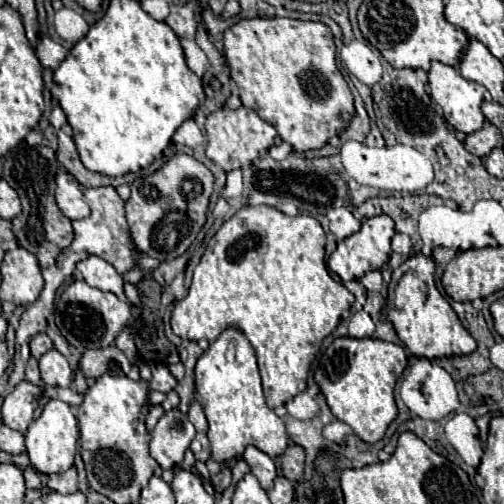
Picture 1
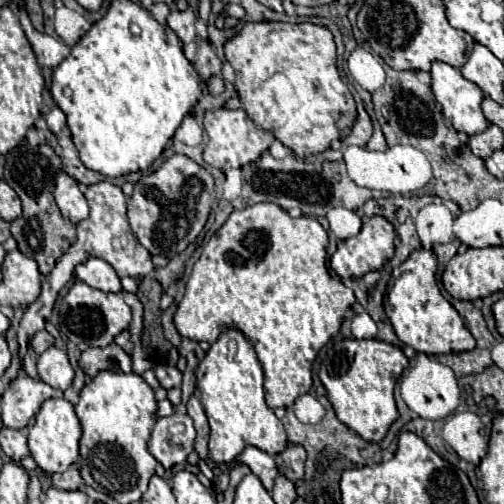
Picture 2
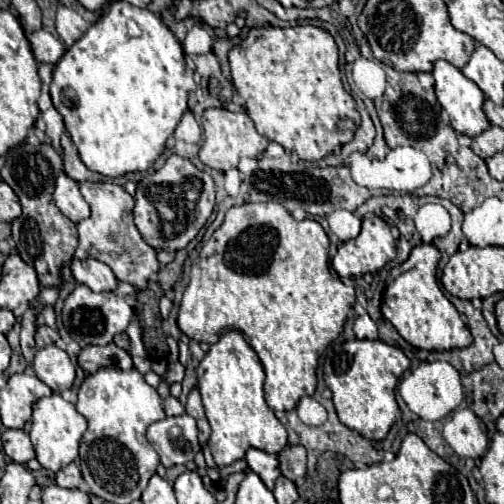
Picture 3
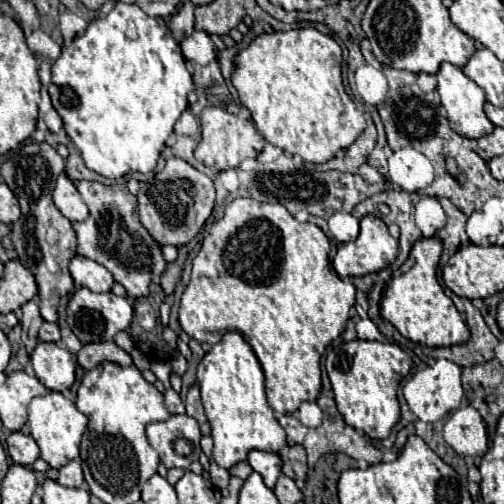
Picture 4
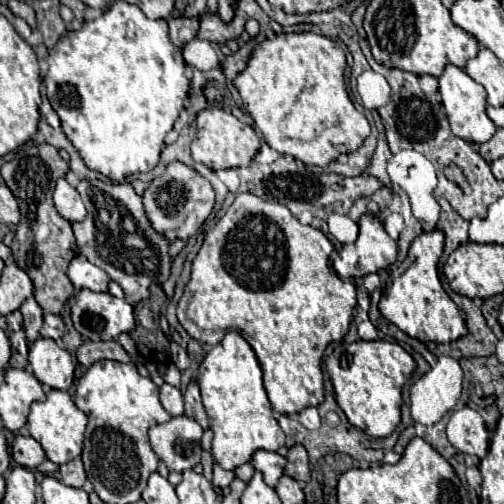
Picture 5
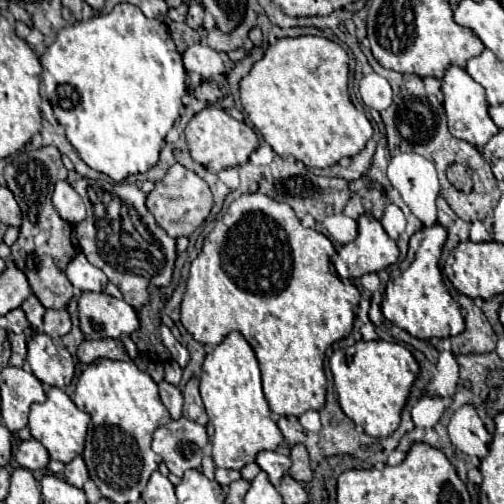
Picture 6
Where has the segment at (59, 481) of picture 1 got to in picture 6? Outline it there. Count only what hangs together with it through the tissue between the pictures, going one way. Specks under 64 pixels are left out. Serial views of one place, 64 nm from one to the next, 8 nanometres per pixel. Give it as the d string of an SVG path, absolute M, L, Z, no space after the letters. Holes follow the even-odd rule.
M76 456L72 462L66 464L66 468L64 468L64 478L66 478L68 484L72 484L72 486L76 486L76 488L82 488L84 482L90 480L82 456Z

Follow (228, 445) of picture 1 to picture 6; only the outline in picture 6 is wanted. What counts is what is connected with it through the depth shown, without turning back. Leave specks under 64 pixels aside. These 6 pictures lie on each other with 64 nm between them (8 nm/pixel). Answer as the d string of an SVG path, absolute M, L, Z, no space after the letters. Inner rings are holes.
M230 332L206 356L200 376L200 394L208 418L214 424L212 458L218 468L242 470L244 464L256 460L258 452L276 450L284 442L284 436L272 420L272 412L262 392L260 368L254 350L240 332Z

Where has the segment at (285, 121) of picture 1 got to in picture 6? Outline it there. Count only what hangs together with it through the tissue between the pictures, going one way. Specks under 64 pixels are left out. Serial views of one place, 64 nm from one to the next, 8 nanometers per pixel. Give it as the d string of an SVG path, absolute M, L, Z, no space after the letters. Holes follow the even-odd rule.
M298 36L298 38L280 38L280 40L276 40L276 44L268 46L264 58L258 60L258 62L252 66L250 74L248 74L246 78L242 78L242 82L240 82L240 96L242 96L242 106L244 106L244 110L248 112L250 122L254 124L254 128L260 130L260 134L262 134L264 140L270 144L270 148L272 148L278 156L294 156L296 160L304 162L308 168L328 168L328 166L336 164L340 158L352 158L352 156L356 156L356 154L366 146L366 142L372 138L372 132L374 132L374 130L372 130L372 124L368 122L368 118L366 118L362 112L358 112L358 110L354 108L354 104L352 104L352 100L350 100L350 96L348 96L348 54L346 54L336 42L332 42L332 40L328 40L328 38Z

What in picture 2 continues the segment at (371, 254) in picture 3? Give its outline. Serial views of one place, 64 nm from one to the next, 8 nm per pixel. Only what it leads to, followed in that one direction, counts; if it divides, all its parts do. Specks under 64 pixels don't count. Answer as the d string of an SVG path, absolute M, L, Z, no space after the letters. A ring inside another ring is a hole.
M382 216L364 218L362 230L358 236L338 242L338 250L330 258L330 266L340 278L360 278L366 272L380 270L394 256L394 238L396 238L394 226L386 218Z

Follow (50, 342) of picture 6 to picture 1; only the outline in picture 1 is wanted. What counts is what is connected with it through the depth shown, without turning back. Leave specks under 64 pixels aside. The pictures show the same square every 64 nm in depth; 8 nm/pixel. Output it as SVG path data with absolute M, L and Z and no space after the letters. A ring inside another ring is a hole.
M56 348L48 350L40 358L40 376L42 376L44 384L48 384L48 386L68 388L72 384L70 364L68 364L68 360Z

